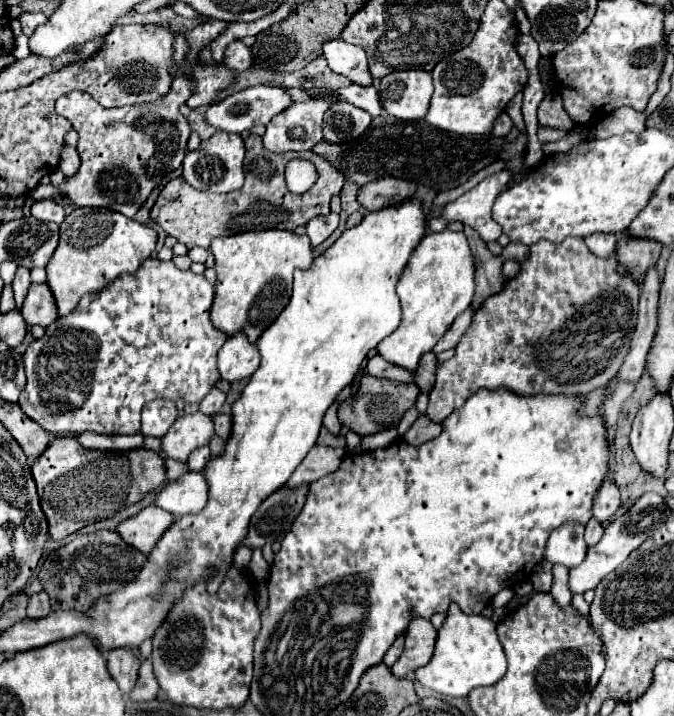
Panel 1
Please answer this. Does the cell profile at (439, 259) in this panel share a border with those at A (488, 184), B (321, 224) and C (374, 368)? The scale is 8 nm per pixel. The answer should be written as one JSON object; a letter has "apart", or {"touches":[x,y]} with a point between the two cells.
{"A":{"touches":[438,231]},"B":"apart","C":{"touches":[394,364]}}

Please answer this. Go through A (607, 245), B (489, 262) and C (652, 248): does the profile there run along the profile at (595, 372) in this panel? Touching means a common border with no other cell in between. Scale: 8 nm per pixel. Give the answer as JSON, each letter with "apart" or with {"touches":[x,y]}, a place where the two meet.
{"A":{"touches":[596,254]},"B":{"touches":[491,295]},"C":{"touches":[633,279]}}

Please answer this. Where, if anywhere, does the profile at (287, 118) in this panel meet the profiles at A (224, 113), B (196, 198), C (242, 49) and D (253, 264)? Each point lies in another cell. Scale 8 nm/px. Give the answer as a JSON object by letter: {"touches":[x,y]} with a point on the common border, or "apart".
{"A":{"touches":[280,113]},"B":{"touches":[281,152]},"C":"apart","D":"apart"}

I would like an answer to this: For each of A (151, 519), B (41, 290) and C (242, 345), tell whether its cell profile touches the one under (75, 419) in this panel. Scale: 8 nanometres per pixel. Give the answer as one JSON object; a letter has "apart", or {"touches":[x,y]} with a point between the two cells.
{"A":"apart","B":{"touches":[52,322]},"C":{"touches":[219,357]}}

